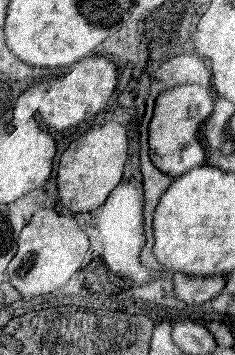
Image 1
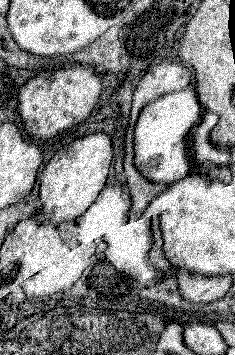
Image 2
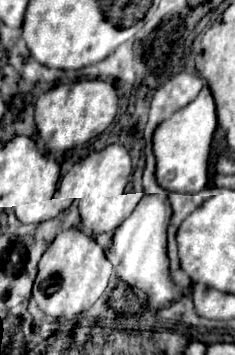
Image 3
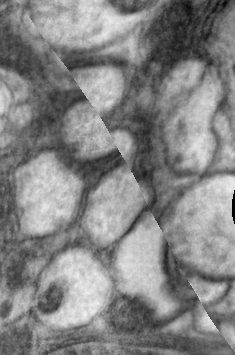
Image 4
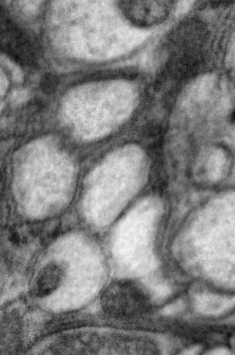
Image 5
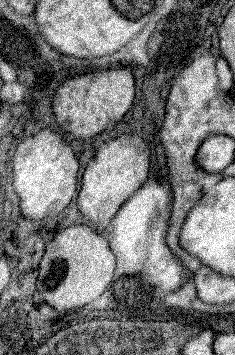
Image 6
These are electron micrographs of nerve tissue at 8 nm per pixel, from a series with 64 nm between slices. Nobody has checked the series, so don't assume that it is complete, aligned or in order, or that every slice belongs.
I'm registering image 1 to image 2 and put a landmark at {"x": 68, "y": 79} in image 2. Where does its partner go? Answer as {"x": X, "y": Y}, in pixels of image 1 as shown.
{"x": 88, "y": 68}

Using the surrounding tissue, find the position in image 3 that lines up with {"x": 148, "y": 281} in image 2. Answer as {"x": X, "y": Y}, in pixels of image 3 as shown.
{"x": 164, "y": 301}

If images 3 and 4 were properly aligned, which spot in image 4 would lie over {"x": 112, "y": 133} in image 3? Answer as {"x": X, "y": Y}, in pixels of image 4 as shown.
{"x": 114, "y": 117}

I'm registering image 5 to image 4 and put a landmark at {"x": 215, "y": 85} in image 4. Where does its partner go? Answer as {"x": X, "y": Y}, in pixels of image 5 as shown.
{"x": 225, "y": 100}

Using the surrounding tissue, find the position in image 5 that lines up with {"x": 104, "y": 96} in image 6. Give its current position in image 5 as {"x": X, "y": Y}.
{"x": 114, "y": 101}

